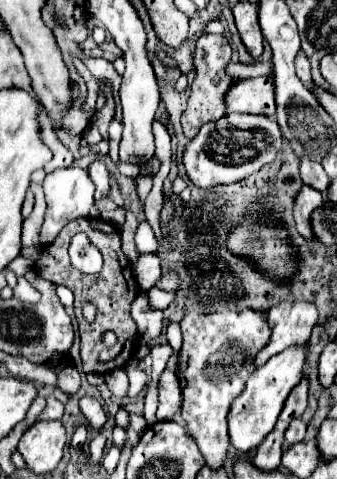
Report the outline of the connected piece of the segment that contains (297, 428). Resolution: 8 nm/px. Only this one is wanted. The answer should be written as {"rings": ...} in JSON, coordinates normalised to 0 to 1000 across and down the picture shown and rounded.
{"rings":[[[875,873],[864,885],[858,885],[858,894],[852,894],[852,902],[846,902],[846,919],[858,923],[858,927],[875,927],[875,923],[893,923],[899,914],[905,914],[905,881],[899,877],[887,877],[887,873]]]}

